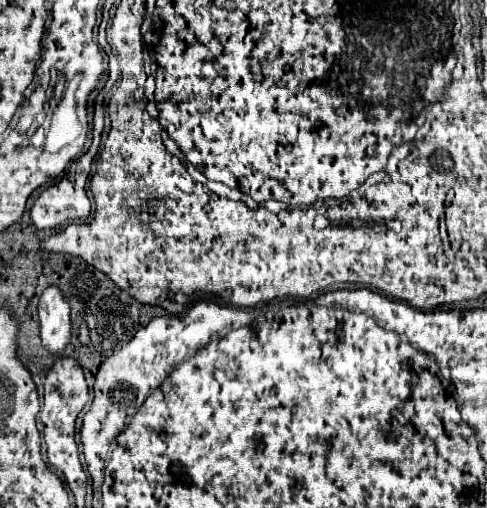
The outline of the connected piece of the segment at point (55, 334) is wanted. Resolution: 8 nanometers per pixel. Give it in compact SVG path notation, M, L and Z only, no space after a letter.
M49 287L39 299L39 337L53 355L59 355L71 339L69 305L57 287Z

